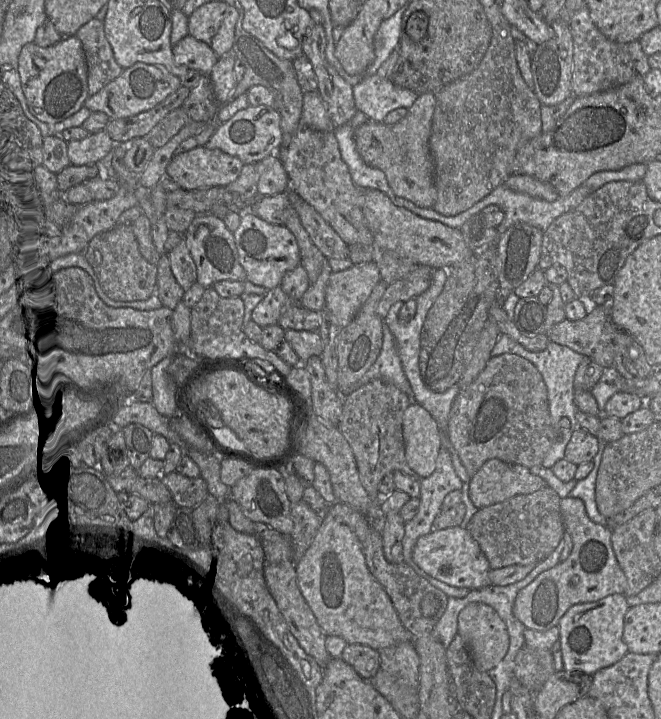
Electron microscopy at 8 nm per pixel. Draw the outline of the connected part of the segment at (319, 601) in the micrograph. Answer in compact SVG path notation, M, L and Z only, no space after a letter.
M323 515L310 547L295 563L295 568L298 586L327 636L340 636L348 644L367 645L376 650L414 640L402 624L391 598L371 574L361 543L348 525L330 515Z

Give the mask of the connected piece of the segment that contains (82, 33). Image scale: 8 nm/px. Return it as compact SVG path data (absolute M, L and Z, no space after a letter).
M96 17L76 32L85 54L88 92L93 95L117 78L123 68L115 60L112 47L105 36L104 20Z

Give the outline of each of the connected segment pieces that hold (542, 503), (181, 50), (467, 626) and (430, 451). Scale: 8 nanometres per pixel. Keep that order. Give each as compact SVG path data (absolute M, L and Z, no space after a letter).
M549 486L509 498L476 512L466 529L477 541L491 569L511 565L539 564L559 545L565 533L561 497Z
M189 34L172 46L172 54L175 63L205 75L209 75L219 59L209 45Z
M482 602L467 605L458 615L458 634L465 641L476 668L489 672L505 657L510 638L497 611Z
M412 403L404 412L403 436L408 465L420 477L429 477L436 469L441 430L431 414L418 403Z

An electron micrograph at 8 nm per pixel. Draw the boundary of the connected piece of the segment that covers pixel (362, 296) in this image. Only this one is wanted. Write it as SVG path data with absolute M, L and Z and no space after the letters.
M374 262L332 272L325 288L325 308L339 328L347 326L370 296L381 276Z

